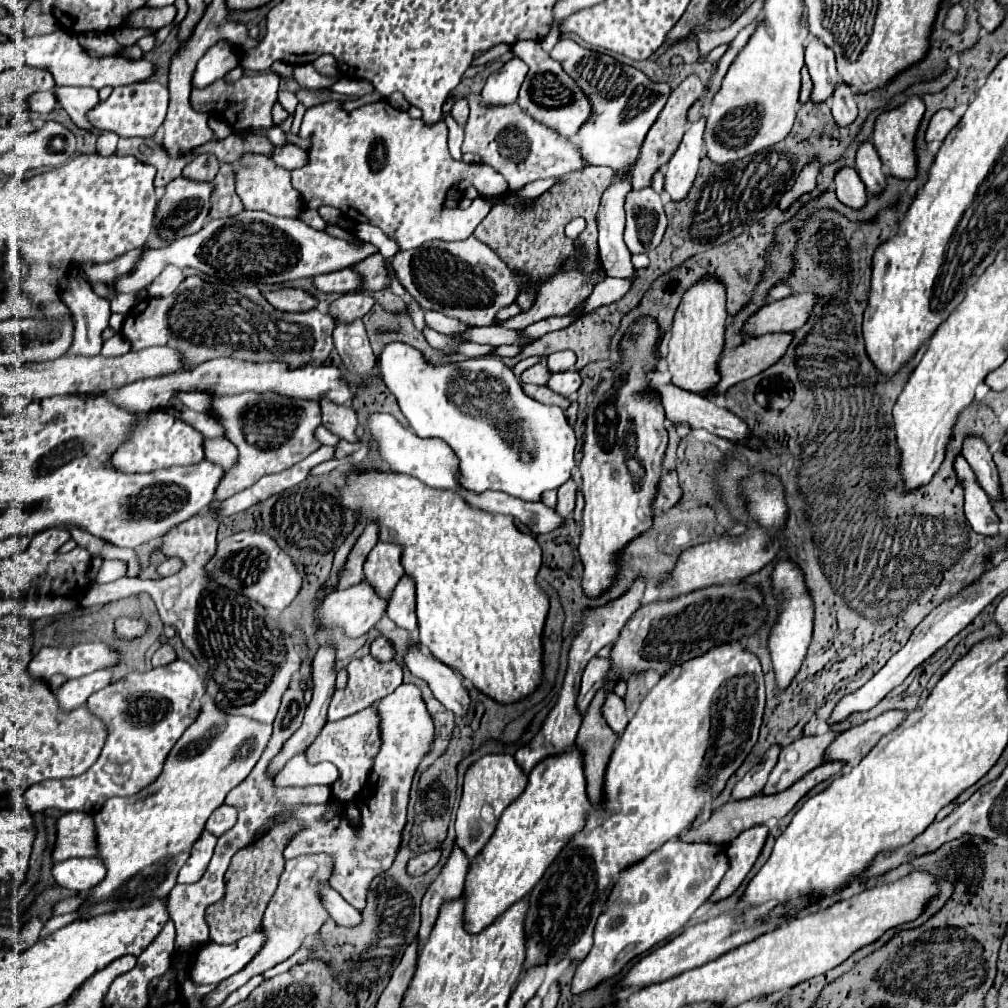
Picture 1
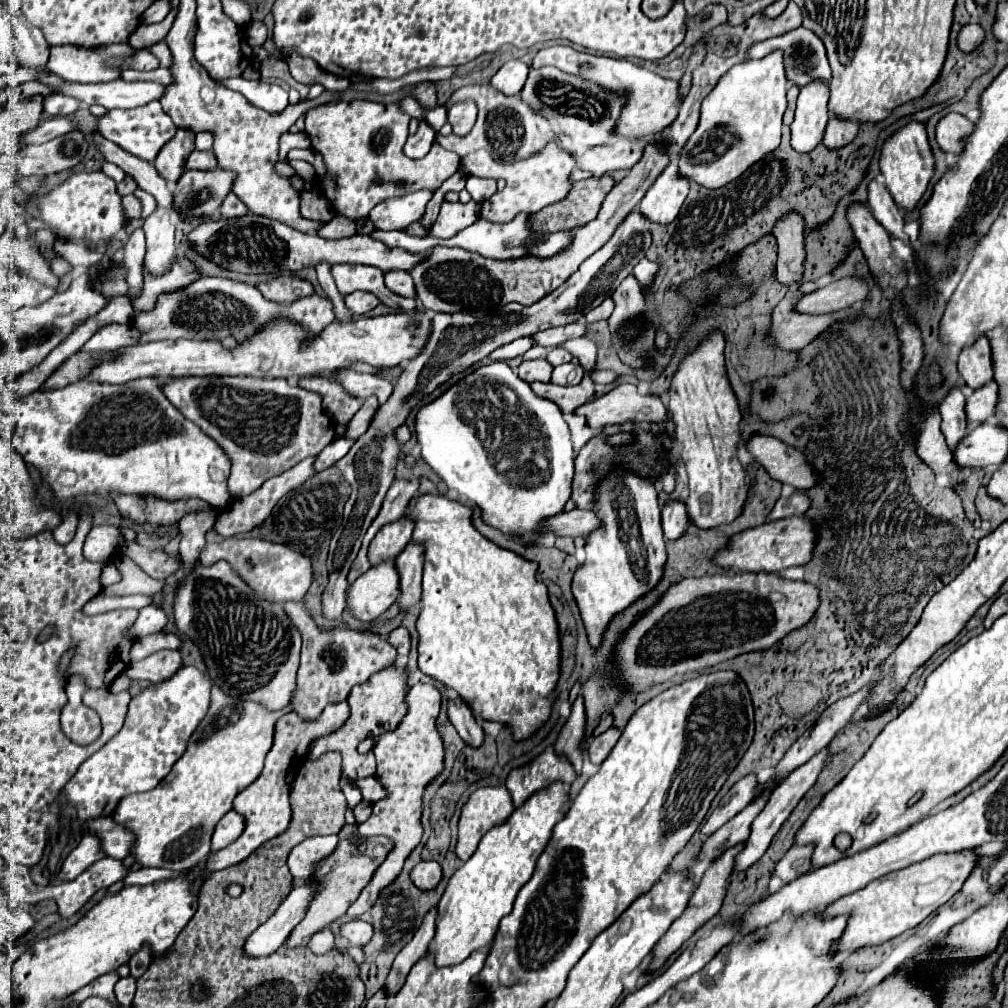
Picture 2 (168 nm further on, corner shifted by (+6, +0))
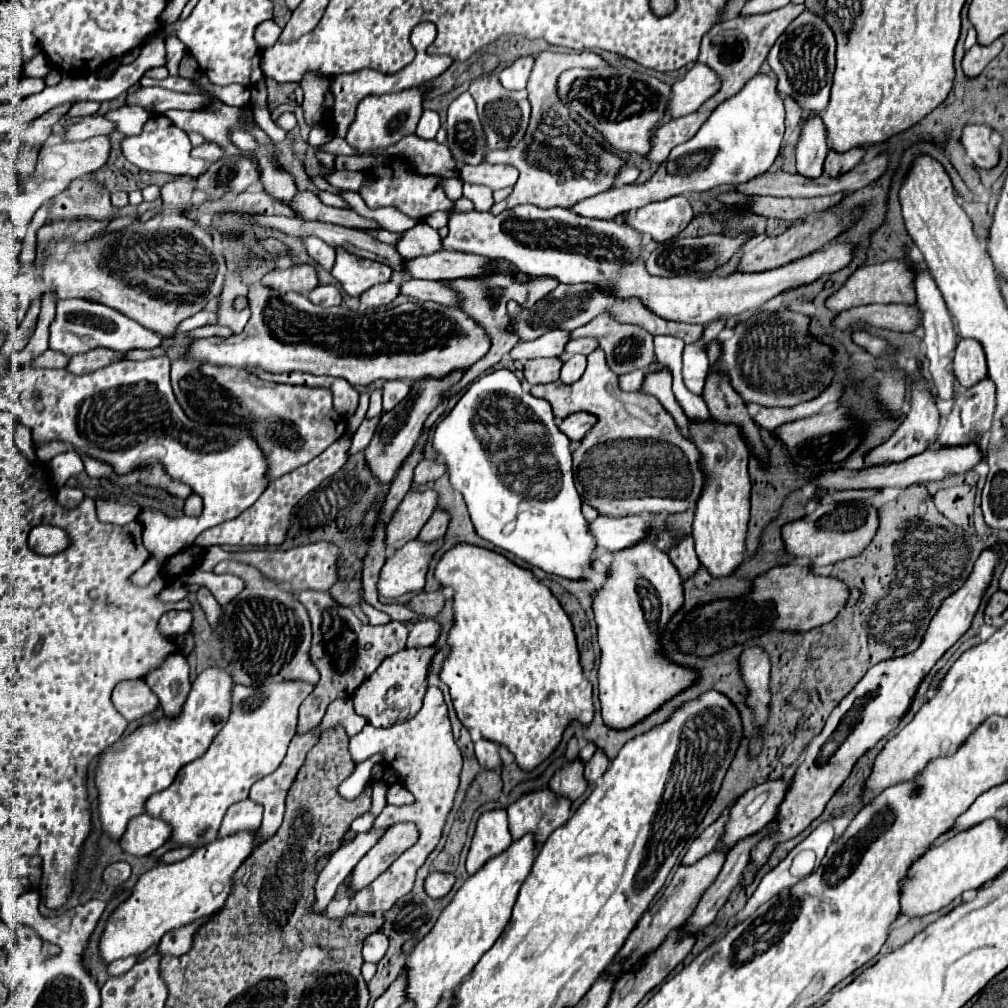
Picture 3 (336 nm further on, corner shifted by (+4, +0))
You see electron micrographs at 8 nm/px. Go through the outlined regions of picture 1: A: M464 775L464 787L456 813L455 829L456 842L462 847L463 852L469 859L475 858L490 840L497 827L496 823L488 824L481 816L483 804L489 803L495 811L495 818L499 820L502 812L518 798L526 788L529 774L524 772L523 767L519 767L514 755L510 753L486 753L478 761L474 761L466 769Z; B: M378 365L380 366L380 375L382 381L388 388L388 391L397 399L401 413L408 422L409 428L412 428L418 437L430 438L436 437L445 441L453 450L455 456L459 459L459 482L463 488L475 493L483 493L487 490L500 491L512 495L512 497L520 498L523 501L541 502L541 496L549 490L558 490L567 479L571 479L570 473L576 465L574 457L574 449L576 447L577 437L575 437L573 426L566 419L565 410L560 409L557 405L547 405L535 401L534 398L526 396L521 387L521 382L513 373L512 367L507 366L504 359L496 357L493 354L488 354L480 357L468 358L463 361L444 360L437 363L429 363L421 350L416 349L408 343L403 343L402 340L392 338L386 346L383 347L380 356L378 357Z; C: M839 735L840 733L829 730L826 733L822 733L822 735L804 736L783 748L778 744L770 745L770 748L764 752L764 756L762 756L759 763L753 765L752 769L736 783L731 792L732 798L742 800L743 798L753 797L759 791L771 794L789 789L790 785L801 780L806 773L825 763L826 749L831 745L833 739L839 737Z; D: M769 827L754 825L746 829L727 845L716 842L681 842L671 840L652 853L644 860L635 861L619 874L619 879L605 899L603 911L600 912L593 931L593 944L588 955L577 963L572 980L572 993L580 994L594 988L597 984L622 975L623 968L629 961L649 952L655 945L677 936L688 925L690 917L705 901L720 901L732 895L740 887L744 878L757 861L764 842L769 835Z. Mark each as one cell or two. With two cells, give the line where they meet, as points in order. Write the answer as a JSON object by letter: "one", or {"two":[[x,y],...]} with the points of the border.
{"A":"one","B":"one","C":{"two":[[783,748],[778,754],[777,762],[770,770],[762,790]]},"D":{"two":[[727,845],[725,852],[728,856],[729,867],[709,897],[710,899]]}}

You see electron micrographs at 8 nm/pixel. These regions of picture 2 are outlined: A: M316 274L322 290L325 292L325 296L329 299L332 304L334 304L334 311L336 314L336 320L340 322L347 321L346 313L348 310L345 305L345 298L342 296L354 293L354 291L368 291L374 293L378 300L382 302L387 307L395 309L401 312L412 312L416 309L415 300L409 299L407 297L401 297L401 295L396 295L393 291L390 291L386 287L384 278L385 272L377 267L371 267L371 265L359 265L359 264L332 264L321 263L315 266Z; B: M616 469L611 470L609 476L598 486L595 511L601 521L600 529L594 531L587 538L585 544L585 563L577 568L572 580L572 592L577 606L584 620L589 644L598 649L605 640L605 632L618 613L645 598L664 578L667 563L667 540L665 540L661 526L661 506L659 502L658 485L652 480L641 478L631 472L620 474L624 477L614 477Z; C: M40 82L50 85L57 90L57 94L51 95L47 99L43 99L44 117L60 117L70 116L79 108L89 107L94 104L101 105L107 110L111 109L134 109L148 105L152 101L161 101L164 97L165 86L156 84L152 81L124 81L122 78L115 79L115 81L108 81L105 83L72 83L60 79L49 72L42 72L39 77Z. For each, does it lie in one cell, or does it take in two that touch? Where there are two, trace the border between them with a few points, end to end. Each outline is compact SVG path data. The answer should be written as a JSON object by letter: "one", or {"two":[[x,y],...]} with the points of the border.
{"A":{"two":[[333,266],[330,269],[330,273],[341,296]]},"B":"one","C":{"two":[[57,92],[74,96],[82,106]]}}

